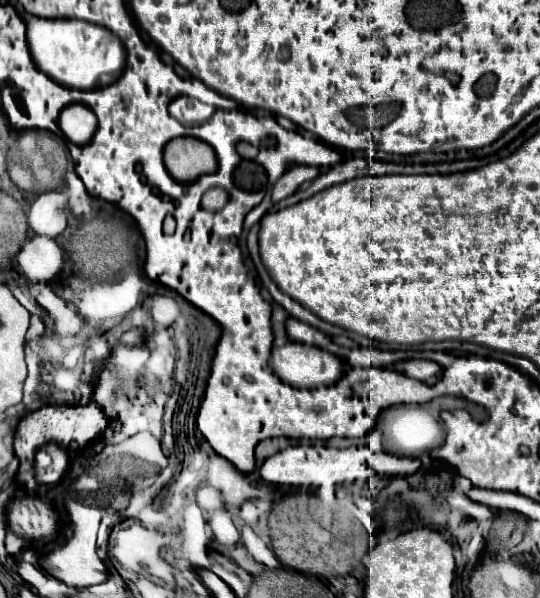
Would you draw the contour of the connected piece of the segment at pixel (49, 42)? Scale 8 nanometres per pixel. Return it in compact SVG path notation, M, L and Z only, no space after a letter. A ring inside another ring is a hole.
M31 18L27 22L27 42L37 68L67 88L91 90L97 86L99 76L119 76L127 62L125 46L111 30L83 20Z

